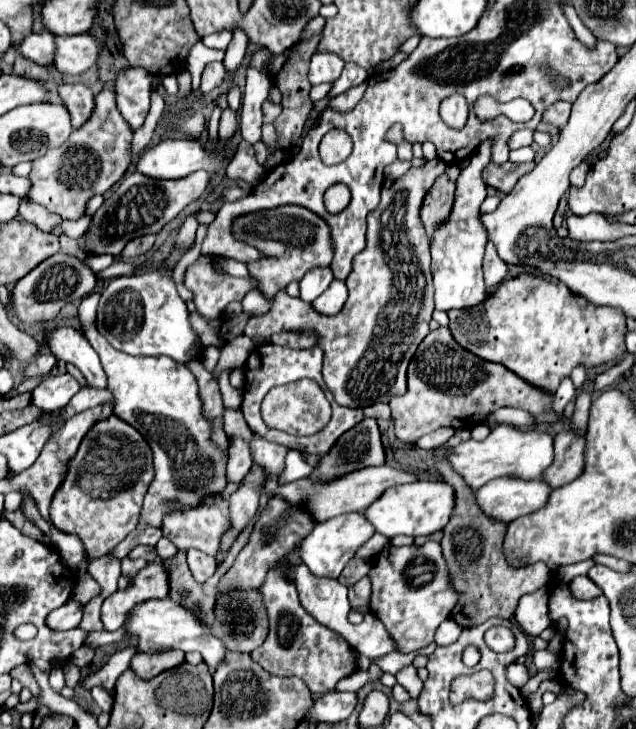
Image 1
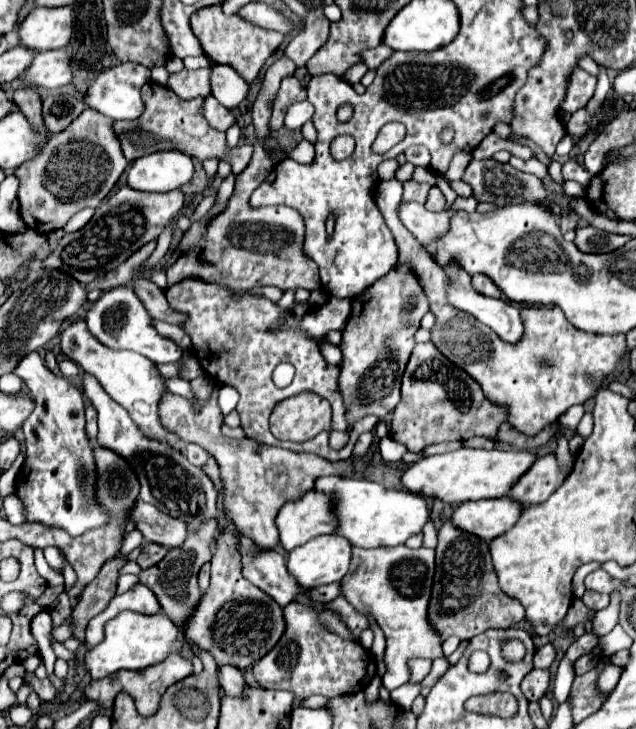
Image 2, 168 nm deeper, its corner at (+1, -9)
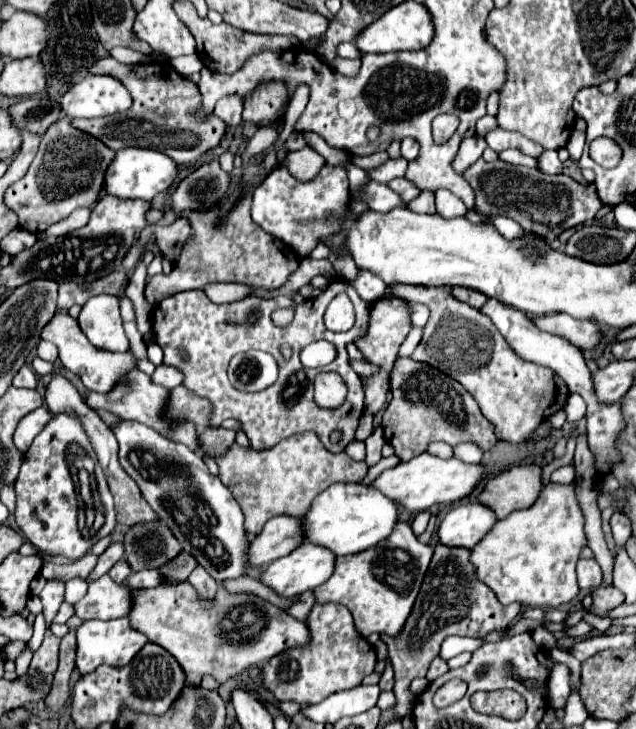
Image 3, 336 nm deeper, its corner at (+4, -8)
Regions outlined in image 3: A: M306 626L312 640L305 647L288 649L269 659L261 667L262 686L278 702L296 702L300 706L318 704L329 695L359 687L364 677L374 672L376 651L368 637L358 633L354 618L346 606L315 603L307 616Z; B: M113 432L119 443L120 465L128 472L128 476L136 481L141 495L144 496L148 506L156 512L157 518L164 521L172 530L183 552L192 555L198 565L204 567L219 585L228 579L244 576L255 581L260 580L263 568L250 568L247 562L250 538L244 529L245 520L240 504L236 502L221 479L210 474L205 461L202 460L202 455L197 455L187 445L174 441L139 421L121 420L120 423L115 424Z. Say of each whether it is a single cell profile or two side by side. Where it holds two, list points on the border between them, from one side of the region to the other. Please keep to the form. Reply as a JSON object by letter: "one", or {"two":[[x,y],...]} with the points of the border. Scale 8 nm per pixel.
{"A":"one","B":"one"}

